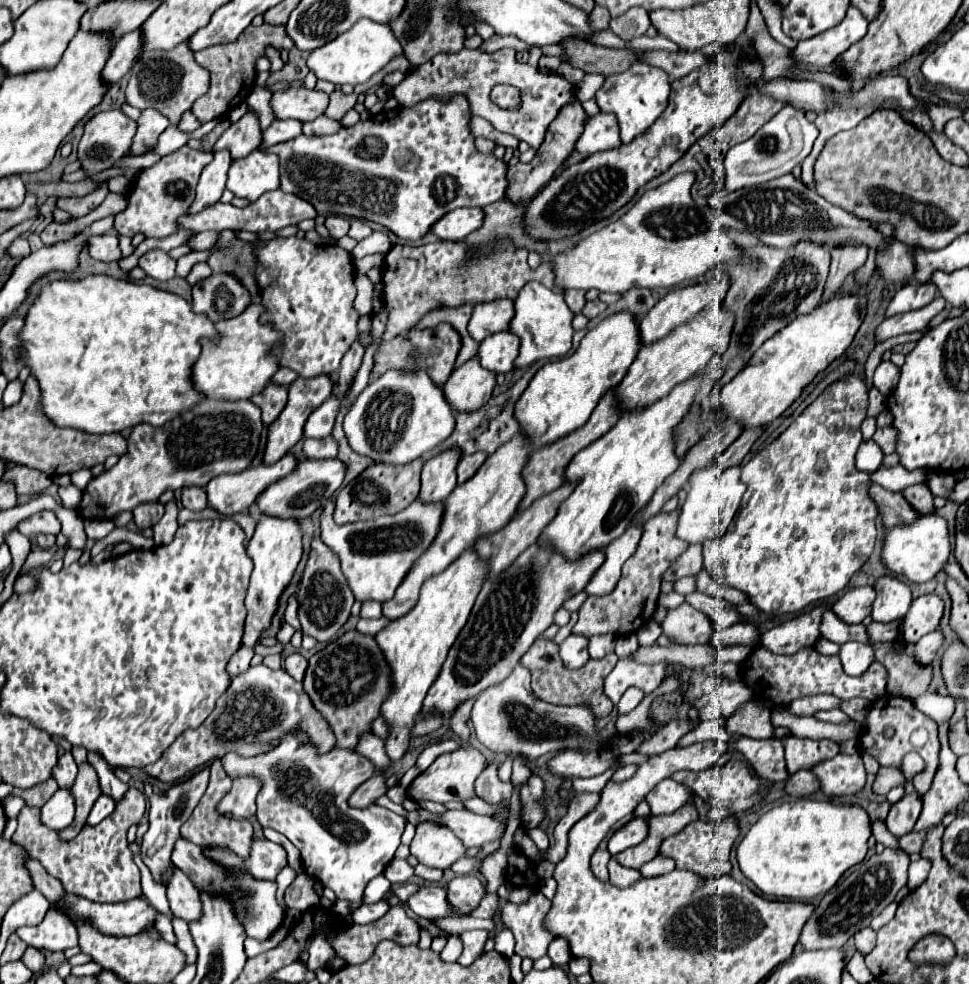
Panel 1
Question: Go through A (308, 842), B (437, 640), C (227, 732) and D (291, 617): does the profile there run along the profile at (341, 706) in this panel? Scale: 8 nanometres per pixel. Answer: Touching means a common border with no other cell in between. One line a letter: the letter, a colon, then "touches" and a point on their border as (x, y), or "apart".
A: touches (345, 748)
B: touches (388, 668)
C: touches (320, 713)
D: apart

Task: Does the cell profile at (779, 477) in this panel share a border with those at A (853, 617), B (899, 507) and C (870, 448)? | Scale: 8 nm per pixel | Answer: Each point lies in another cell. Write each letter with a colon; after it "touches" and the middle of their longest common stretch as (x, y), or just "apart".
A: touches (839, 594)
B: touches (872, 499)
C: touches (854, 461)

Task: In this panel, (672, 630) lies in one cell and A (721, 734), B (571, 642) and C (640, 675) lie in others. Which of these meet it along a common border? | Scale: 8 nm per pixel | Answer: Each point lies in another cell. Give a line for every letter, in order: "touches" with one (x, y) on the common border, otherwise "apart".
A: apart
B: apart
C: apart

